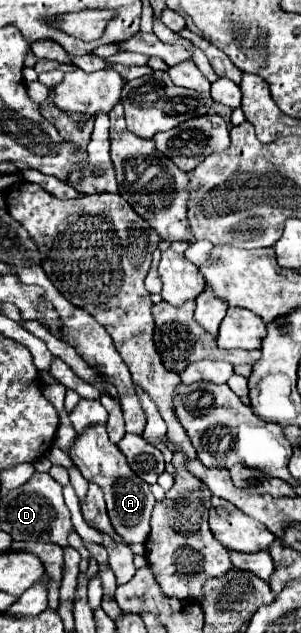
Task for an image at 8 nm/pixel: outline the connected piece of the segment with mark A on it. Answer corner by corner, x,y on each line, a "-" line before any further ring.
91,425
85,431
81,431
69,449
69,457
73,459
73,463
79,467
79,471
89,483
95,483
103,489
109,519
115,531
123,537
123,541
143,543
149,535
149,519
151,519
151,509
155,505
155,497
149,485
129,469
125,455
119,451
119,447
109,441
105,425

